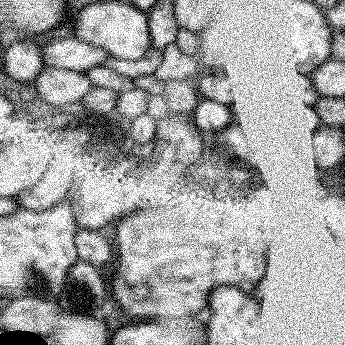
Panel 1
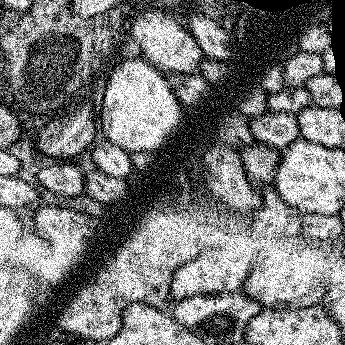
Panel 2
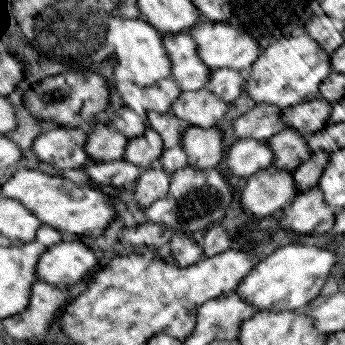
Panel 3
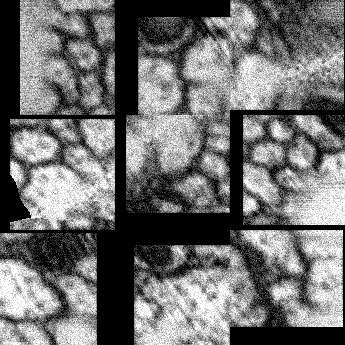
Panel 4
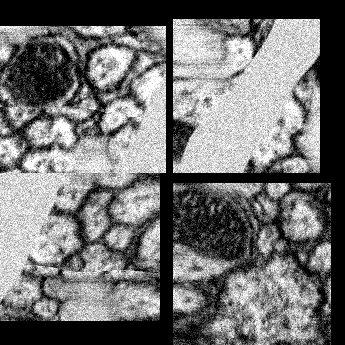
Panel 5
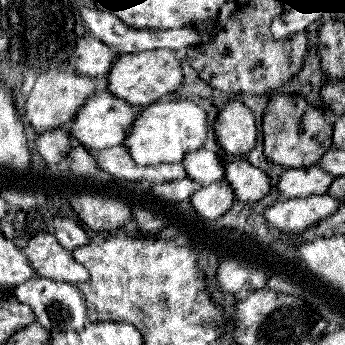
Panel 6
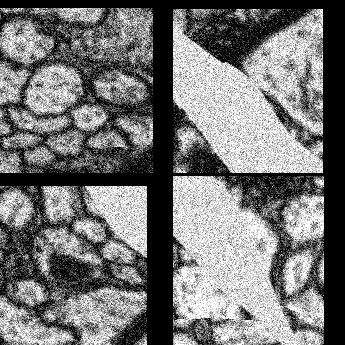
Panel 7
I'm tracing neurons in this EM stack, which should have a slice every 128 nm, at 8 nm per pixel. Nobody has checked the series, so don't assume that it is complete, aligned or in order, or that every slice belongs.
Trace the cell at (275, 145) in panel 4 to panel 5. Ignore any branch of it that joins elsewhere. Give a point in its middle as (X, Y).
(57, 288)

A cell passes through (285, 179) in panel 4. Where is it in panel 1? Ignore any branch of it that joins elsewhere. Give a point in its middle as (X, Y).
(104, 100)

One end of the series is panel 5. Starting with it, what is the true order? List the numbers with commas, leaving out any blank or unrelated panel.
5, 1, 6, 7, 2, 3, 4

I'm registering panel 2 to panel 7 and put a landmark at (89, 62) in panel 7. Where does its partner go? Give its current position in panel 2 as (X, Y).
(111, 53)

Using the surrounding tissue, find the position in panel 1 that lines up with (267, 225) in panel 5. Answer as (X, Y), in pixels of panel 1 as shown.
(153, 142)

